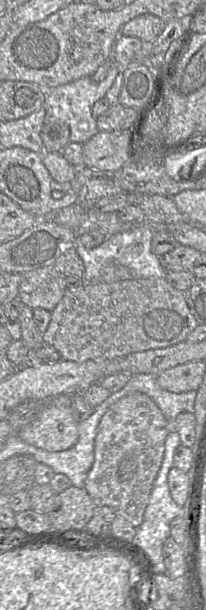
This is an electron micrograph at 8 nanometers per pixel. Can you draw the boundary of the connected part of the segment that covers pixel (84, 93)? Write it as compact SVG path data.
M112 51L112 59L109 61L111 62L111 64L108 75L103 81L99 83L93 81L91 77L83 77L71 83L67 83L57 87L42 88L42 93L44 94L45 97L45 101L43 104L43 107L45 109L44 124L65 123L66 125L68 125L70 129L70 136L69 136L70 142L84 144L87 141L89 141L94 135L96 135L99 132L99 130L97 128L96 118L92 116L91 112L92 107L95 104L95 102L105 97L107 91L113 85L117 75L120 72L123 72L122 67L120 67L113 61L113 51Z

